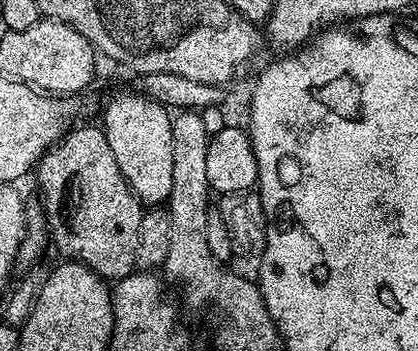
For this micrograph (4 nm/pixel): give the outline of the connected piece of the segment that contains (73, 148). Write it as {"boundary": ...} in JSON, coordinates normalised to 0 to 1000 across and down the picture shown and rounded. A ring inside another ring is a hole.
{"boundary":[[[191,362],[156,373],[81,481],[105,556],[100,593],[139,704],[163,704],[189,749],[208,752],[237,786],[294,792],[321,764],[330,644],[347,595],[311,541],[292,484],[282,484],[246,362]]]}

